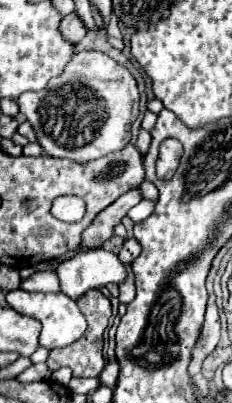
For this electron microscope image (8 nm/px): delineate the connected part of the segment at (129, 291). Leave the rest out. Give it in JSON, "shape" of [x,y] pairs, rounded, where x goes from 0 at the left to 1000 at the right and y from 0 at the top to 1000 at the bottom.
{"shape":[[[539,653],[539,665],[547,672],[547,690],[543,695],[522,702],[509,715],[513,715],[513,734],[509,742],[517,752],[552,754],[560,747],[569,747],[582,737],[582,702],[578,702],[578,680],[565,667],[565,658]]]}

